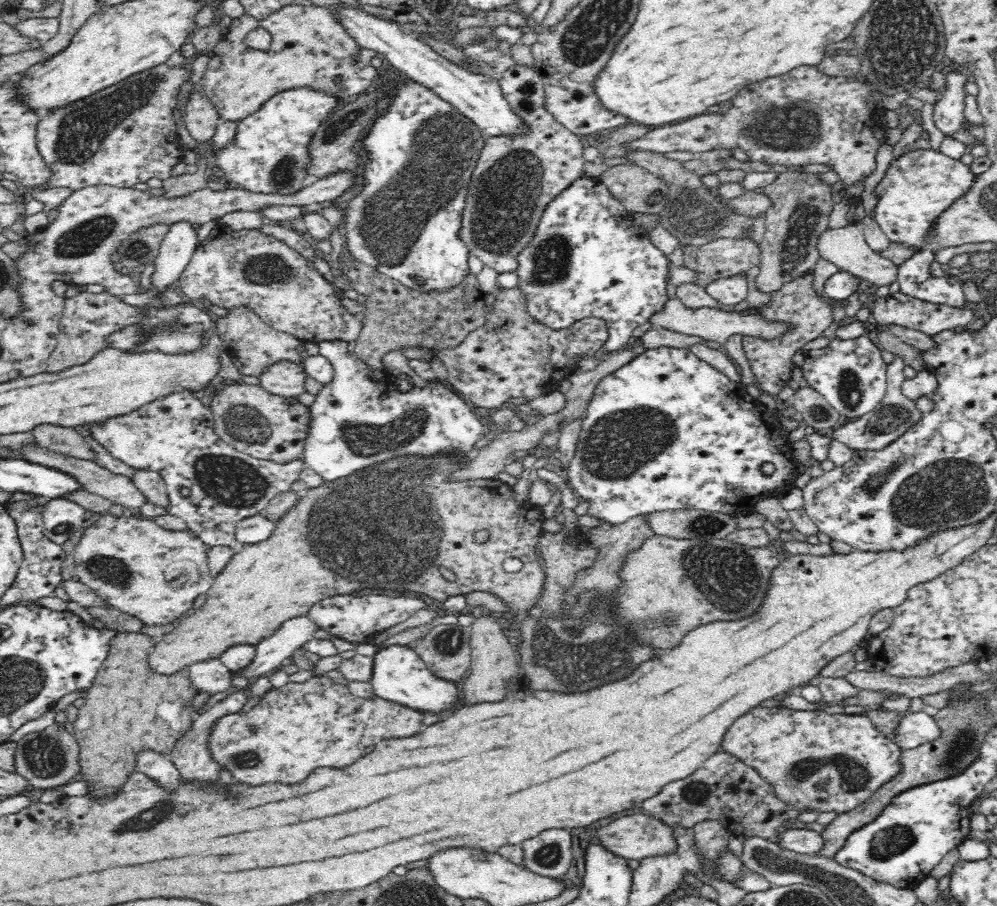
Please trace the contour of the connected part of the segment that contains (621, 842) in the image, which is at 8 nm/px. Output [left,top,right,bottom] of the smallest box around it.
[591,813,676,860]

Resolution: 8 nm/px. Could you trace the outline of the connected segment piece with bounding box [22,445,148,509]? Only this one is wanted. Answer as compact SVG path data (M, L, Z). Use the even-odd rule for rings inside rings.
M26 446L24 448L24 460L32 461L35 463L42 463L44 466L56 467L56 469L63 470L75 476L81 484L85 485L87 491L103 496L105 499L112 500L113 503L121 504L122 506L139 509L148 504L148 497L142 493L136 486L131 478L124 474L115 474L110 470L100 466L96 461L84 460L81 458L74 458L70 455L58 454L52 452L44 447Z

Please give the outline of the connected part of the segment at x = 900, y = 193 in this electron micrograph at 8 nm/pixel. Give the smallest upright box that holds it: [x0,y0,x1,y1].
[874,150,978,250]

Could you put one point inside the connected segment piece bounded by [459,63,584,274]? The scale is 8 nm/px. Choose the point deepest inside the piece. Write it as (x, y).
(515, 178)

